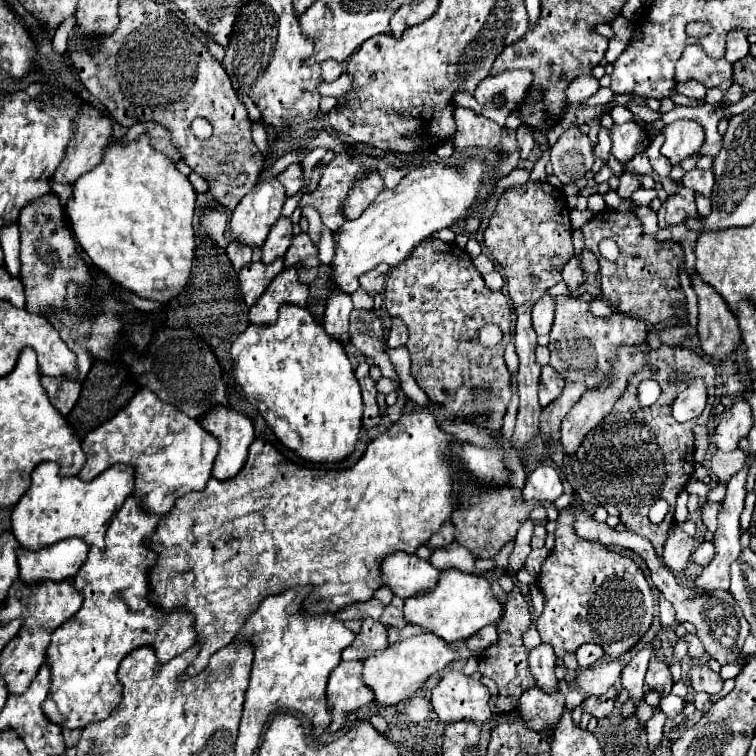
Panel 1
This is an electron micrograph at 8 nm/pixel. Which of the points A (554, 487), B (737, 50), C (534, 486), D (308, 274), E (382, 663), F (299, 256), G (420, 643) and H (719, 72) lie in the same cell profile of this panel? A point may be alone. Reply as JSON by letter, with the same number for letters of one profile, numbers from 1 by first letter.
{"A":1,"B":2,"C":1,"D":3,"E":4,"F":3,"G":4,"H":5}

